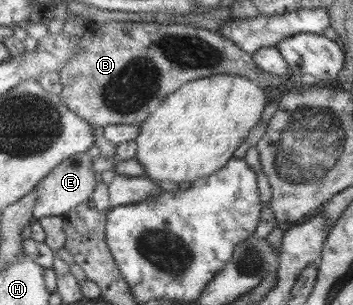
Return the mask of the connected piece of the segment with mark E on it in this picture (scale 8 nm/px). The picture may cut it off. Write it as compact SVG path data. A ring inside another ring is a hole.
M85 152L76 154L67 158L53 167L37 185L35 185L35 203L31 206L31 215L33 220L38 220L43 216L63 215L67 210L77 206L79 203L87 200L95 190L97 183L96 173L91 168L92 157Z

